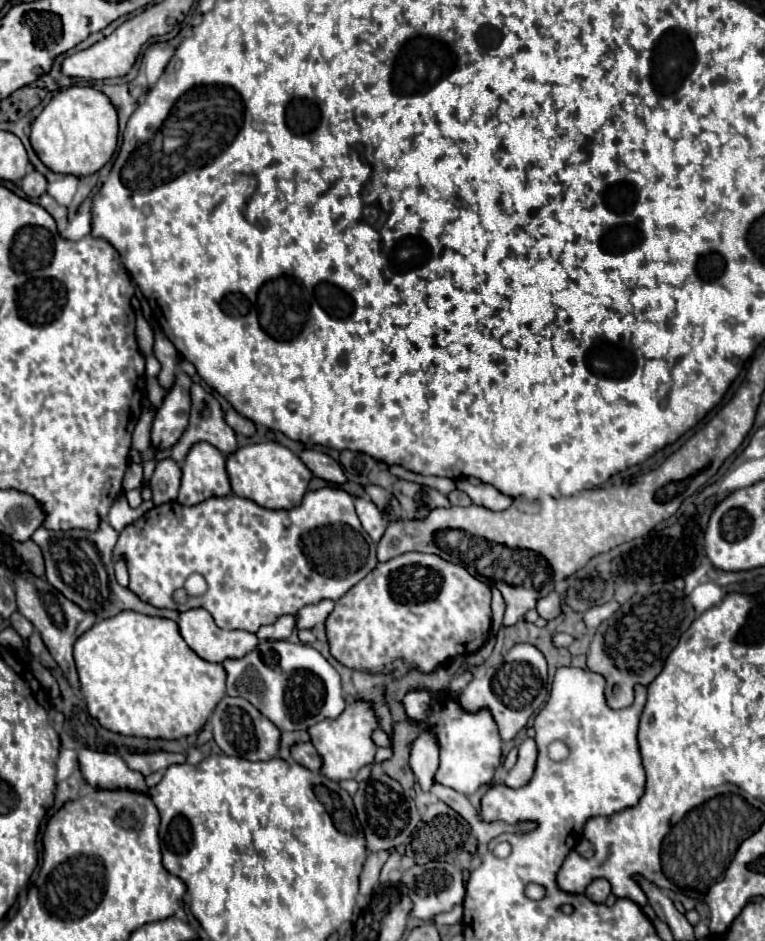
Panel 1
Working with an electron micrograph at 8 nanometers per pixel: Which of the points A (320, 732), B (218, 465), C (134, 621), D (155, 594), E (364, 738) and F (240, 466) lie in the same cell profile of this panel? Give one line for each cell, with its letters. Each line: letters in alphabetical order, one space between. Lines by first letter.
A E
B
C
D
F

